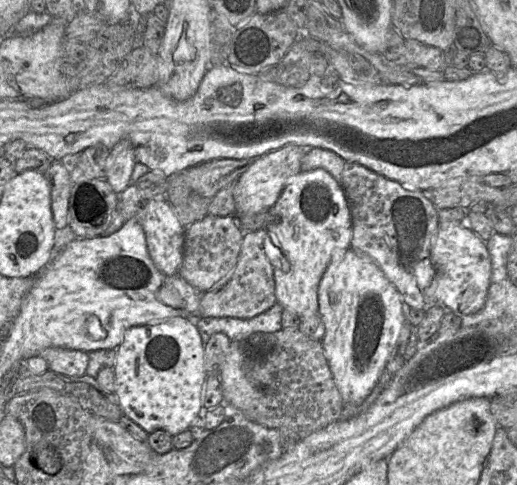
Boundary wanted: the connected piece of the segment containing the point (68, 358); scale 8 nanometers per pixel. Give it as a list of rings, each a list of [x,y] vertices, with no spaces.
[[[49,347],[40,354],[48,364],[48,370],[65,376],[86,374],[89,355],[82,350]]]

